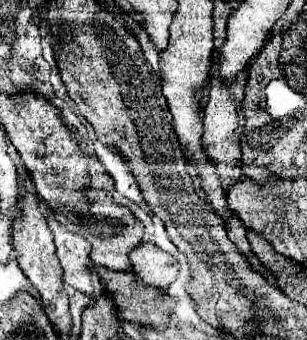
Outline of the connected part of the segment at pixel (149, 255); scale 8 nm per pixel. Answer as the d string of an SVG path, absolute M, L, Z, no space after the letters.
M139 244L135 250L131 250L129 260L139 282L149 286L167 288L179 274L179 262L155 244Z

